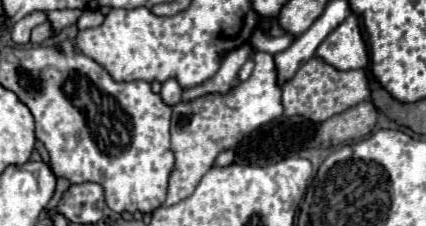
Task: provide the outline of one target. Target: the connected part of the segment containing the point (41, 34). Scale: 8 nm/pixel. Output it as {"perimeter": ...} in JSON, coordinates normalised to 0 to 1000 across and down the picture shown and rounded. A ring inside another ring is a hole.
{"perimeter":[[[110,93],[110,102],[101,102],[101,111],[92,111],[92,119],[82,119],[77,128],[77,146],[73,146],[73,190],[77,199],[96,199],[106,173],[115,173],[115,164],[124,164],[124,128],[120,128],[120,102]]]}

